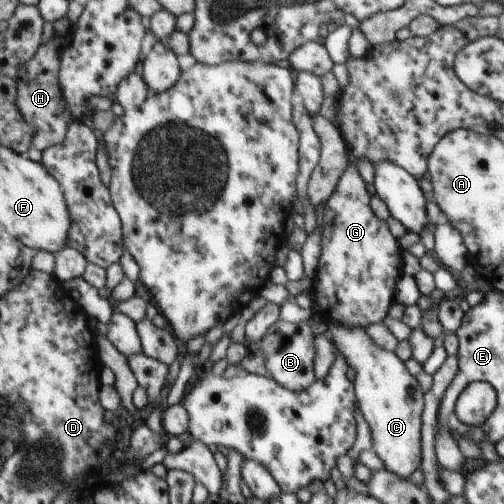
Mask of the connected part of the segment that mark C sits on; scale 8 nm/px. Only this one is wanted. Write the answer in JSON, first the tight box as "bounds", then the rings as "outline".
{"bounds":[328,323,424,479],"outline":[[[331,323],[328,328],[338,350],[347,360],[347,366],[355,372],[355,398],[360,415],[370,428],[372,451],[382,460],[385,470],[407,479],[420,465],[419,428],[424,402],[417,380],[405,370],[393,351],[376,345],[365,328],[343,323]]]}

